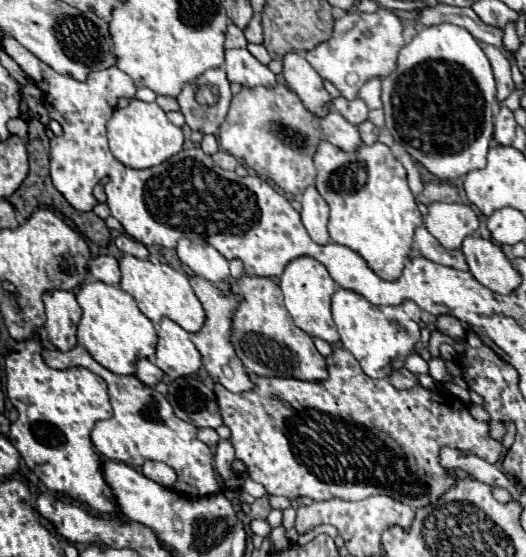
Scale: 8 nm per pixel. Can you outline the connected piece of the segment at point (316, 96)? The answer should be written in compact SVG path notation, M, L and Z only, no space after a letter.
M287 52L283 56L285 84L301 98L301 102L317 116L325 116L331 108L331 96L323 88L321 76L307 64L307 60L297 52Z

